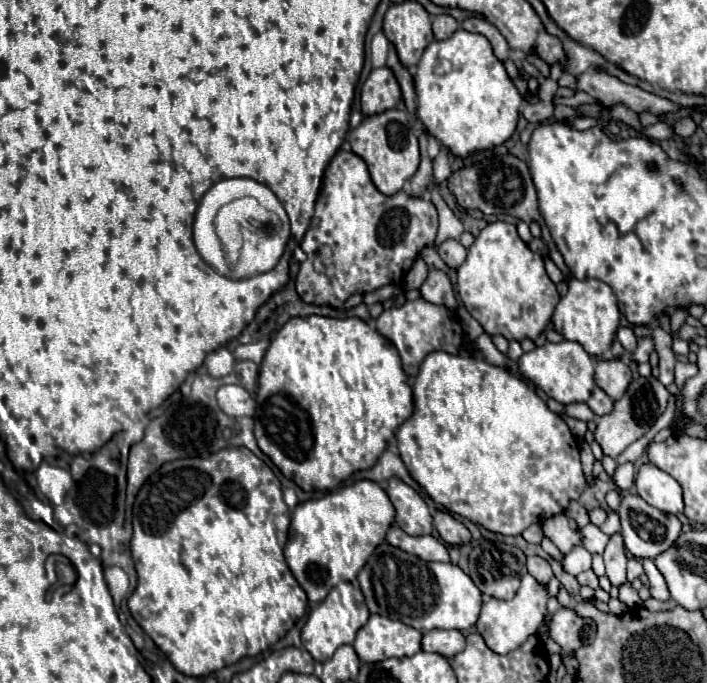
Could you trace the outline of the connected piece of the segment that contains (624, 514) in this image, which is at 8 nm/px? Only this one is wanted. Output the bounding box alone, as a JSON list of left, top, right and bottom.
[617,494,681,558]

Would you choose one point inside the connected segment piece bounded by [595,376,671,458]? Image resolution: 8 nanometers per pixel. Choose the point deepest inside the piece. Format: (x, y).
(646, 399)

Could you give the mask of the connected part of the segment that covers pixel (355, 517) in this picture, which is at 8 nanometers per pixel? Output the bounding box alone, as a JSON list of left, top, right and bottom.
[285,480,395,602]

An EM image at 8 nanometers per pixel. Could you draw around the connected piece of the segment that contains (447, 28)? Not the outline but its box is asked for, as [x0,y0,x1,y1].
[433,14,459,40]

